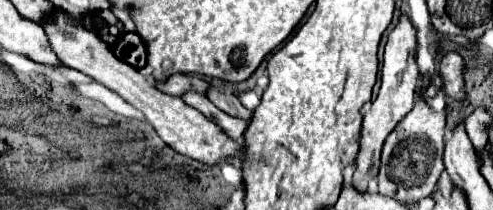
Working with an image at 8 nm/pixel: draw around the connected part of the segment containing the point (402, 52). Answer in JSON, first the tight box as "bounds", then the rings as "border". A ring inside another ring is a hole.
{"bounds":[353,17,417,193],"border":[[[401,17],[397,27],[389,33],[389,41],[385,45],[385,59],[381,67],[381,89],[377,99],[371,103],[369,111],[363,117],[363,131],[361,131],[361,149],[357,155],[357,169],[353,173],[353,189],[361,189],[361,193],[367,191],[369,179],[373,179],[379,173],[381,163],[381,147],[387,135],[395,129],[395,125],[413,109],[415,105],[415,85],[417,85],[417,63],[415,63],[415,27],[407,17]]]}

